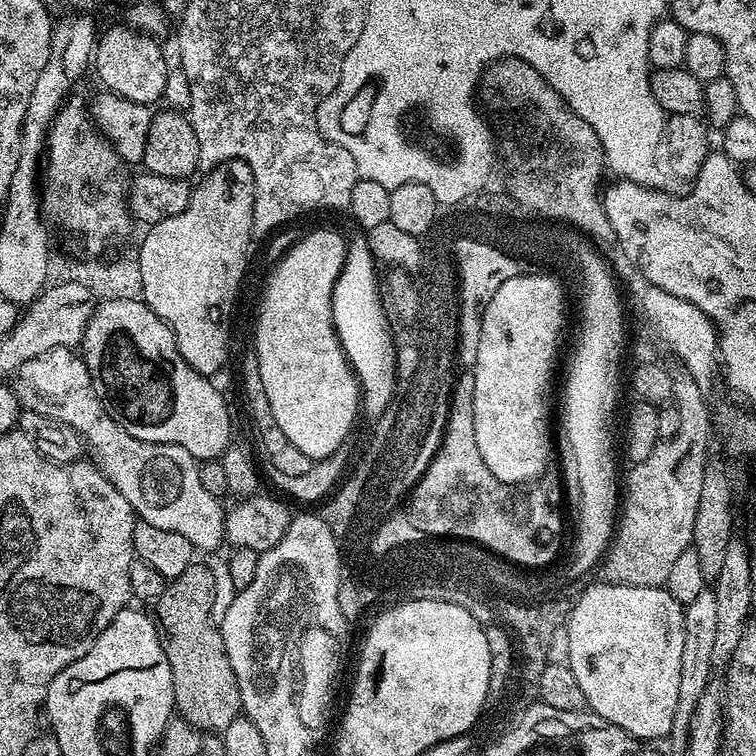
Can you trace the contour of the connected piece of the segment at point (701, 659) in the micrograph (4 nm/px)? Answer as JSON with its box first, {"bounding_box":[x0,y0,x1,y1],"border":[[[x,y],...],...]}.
{"bounding_box":[670,586,718,753],"border":[[[705,586],[694,602],[684,608],[684,637],[682,638],[682,674],[678,682],[678,706],[674,714],[674,722],[670,733],[672,748],[683,753],[688,747],[688,727],[692,716],[696,713],[698,702],[709,691],[708,679],[712,676],[714,665],[714,637],[718,634],[718,602],[715,591]]]}

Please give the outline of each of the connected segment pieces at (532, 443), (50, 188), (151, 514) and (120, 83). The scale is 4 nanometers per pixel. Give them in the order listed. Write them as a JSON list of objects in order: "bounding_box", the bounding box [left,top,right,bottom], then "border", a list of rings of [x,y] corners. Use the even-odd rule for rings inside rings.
[{"bounding_box":[472,273,566,485],"border":[[[538,273],[510,278],[484,305],[478,358],[472,368],[474,438],[478,438],[478,450],[482,454],[482,462],[486,462],[486,470],[490,470],[490,474],[503,484],[527,485],[540,479],[549,467],[548,383],[552,380],[556,343],[560,340],[560,327],[564,324],[564,300],[566,302],[566,292],[561,281],[555,275]]]},{"bounding_box":[40,99,132,252],"border":[[[76,99],[65,100],[48,132],[40,202],[43,215],[62,231],[77,236],[86,251],[104,252],[132,232],[130,168],[100,133],[89,105]]]},{"bounding_box":[142,444,226,552],"border":[[[172,444],[172,476],[166,478],[170,482],[172,492],[148,492],[142,504],[143,523],[158,526],[158,530],[174,530],[174,534],[182,534],[190,538],[193,549],[212,552],[226,540],[226,508],[225,505],[202,482],[200,464],[190,454],[190,450],[182,450],[182,446]],[[188,482],[188,484],[178,484]]]},{"bounding_box":[94,26,170,106],"border":[[[127,26],[120,28],[103,29],[102,35],[96,41],[96,50],[94,53],[94,72],[100,75],[100,80],[104,83],[103,87],[110,92],[116,92],[122,98],[130,98],[139,104],[149,106],[155,105],[155,100],[159,101],[164,94],[166,86],[166,74],[170,67],[169,61],[164,61],[164,52],[159,43],[147,32],[137,32],[136,29]]]}]

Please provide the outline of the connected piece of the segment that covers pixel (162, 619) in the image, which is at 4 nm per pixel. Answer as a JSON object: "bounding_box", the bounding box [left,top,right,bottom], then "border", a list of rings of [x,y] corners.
{"bounding_box":[154,562,242,734],"border":[[[194,562],[186,570],[182,570],[182,574],[171,577],[164,585],[164,592],[154,602],[154,619],[156,627],[160,634],[160,645],[164,647],[166,658],[170,662],[170,674],[174,682],[174,694],[176,695],[175,711],[179,713],[183,719],[192,724],[195,728],[202,728],[206,732],[213,734],[222,734],[226,730],[226,726],[230,726],[230,722],[241,719],[242,709],[240,707],[240,691],[238,690],[238,682],[234,678],[234,670],[230,666],[230,658],[226,654],[226,642],[222,642],[222,634],[220,633],[220,625],[217,617],[212,615],[214,610],[214,594],[216,587],[214,586],[214,574],[209,570],[207,563]]]}

